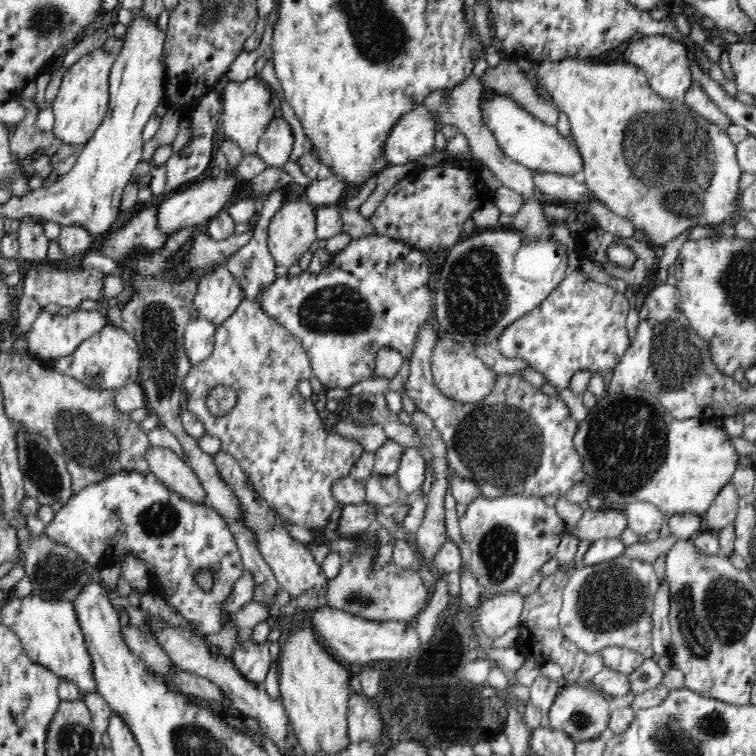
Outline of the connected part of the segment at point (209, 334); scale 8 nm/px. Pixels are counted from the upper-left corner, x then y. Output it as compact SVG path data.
M204 317L190 320L186 325L183 343L191 364L198 364L212 354L216 327Z

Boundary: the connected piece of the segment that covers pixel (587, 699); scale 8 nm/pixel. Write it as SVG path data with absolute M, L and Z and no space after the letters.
M569 683L556 695L554 702L549 706L547 716L550 727L564 732L574 743L588 742L609 734L611 707L611 700L591 685Z

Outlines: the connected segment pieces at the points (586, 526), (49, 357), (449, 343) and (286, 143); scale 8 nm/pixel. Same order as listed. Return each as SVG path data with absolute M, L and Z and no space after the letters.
M622 508L617 510L597 510L583 512L578 524L568 530L576 534L580 540L598 540L620 537L627 527L627 516Z
M105 307L101 310L77 309L67 316L62 316L59 313L51 315L41 308L29 332L27 332L29 353L43 361L53 361L64 356L70 356L83 340L102 330L106 324L108 322Z
M440 335L431 356L431 371L437 388L443 396L461 403L474 403L488 397L495 388L497 373L464 345L455 343L450 336Z
M281 116L272 120L257 145L257 156L264 167L282 168L292 153L294 137L290 125Z

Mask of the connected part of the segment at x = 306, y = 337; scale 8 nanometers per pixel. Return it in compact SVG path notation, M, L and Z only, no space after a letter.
M374 234L352 239L344 250L332 255L329 265L317 275L306 270L291 277L276 277L274 282L262 287L257 302L266 314L302 343L312 374L325 385L324 393L327 393L372 378L377 352L382 348L391 348L411 360L418 328L432 314L428 276L430 264L425 252L390 236Z

